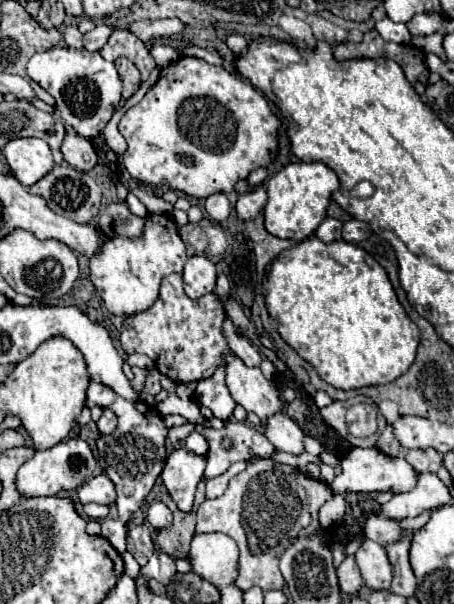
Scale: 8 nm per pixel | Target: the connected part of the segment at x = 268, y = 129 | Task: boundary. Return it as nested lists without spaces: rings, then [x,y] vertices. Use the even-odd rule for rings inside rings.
[[[181,56],[161,68],[155,86],[139,104],[129,108],[119,122],[119,132],[127,140],[123,164],[129,174],[143,184],[165,184],[171,190],[179,190],[193,198],[207,198],[217,192],[227,194],[253,170],[267,166],[271,162],[271,148],[279,146],[279,128],[281,120],[273,114],[267,98],[255,86],[221,66],[189,56]]]

